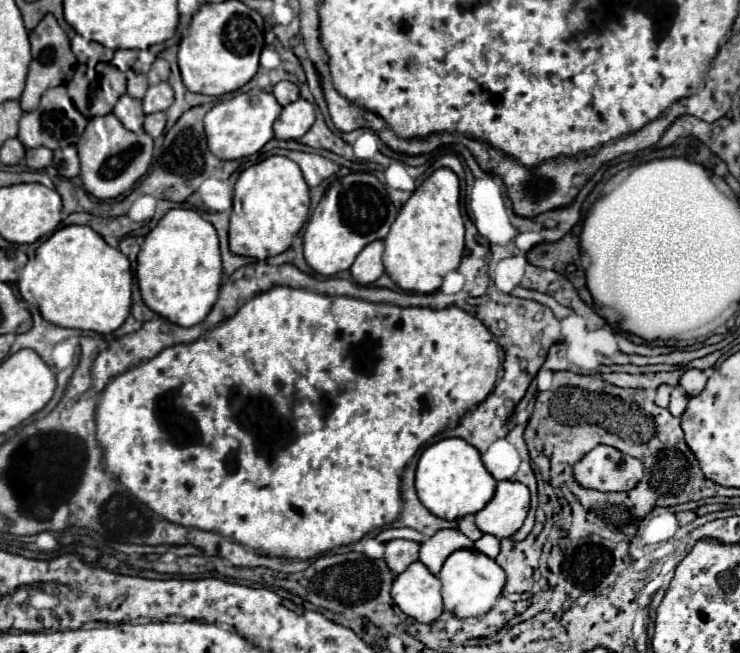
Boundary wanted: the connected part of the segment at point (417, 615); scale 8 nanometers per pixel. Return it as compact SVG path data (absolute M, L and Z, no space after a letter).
M414 562L392 582L392 600L410 618L434 622L442 612L440 580L422 564Z

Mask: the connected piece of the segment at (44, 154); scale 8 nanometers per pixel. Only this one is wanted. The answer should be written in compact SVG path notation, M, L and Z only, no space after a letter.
M30 148L26 152L26 164L34 170L44 170L52 164L52 152L48 148Z

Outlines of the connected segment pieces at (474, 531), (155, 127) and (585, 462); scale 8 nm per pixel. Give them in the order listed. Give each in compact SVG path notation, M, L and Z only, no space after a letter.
M470 514L470 516L462 516L460 520L458 520L458 530L462 532L462 534L466 534L470 540L478 540L480 536L482 536L482 532L478 530L478 526L474 524L474 516Z
M164 112L148 114L146 120L144 120L144 130L146 130L152 138L158 138L158 136L164 132L164 126L166 126L166 114L164 114Z
M600 444L592 448L580 462L572 468L574 478L580 486L600 492L622 492L632 490L642 474L642 462L626 456L624 452Z

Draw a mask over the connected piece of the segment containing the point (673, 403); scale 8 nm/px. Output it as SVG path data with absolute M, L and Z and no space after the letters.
M676 386L676 388L672 390L672 396L670 396L670 406L668 406L670 414L672 414L672 416L682 416L682 412L686 410L688 398L690 398L690 396L684 392L684 388L682 388L682 386Z

